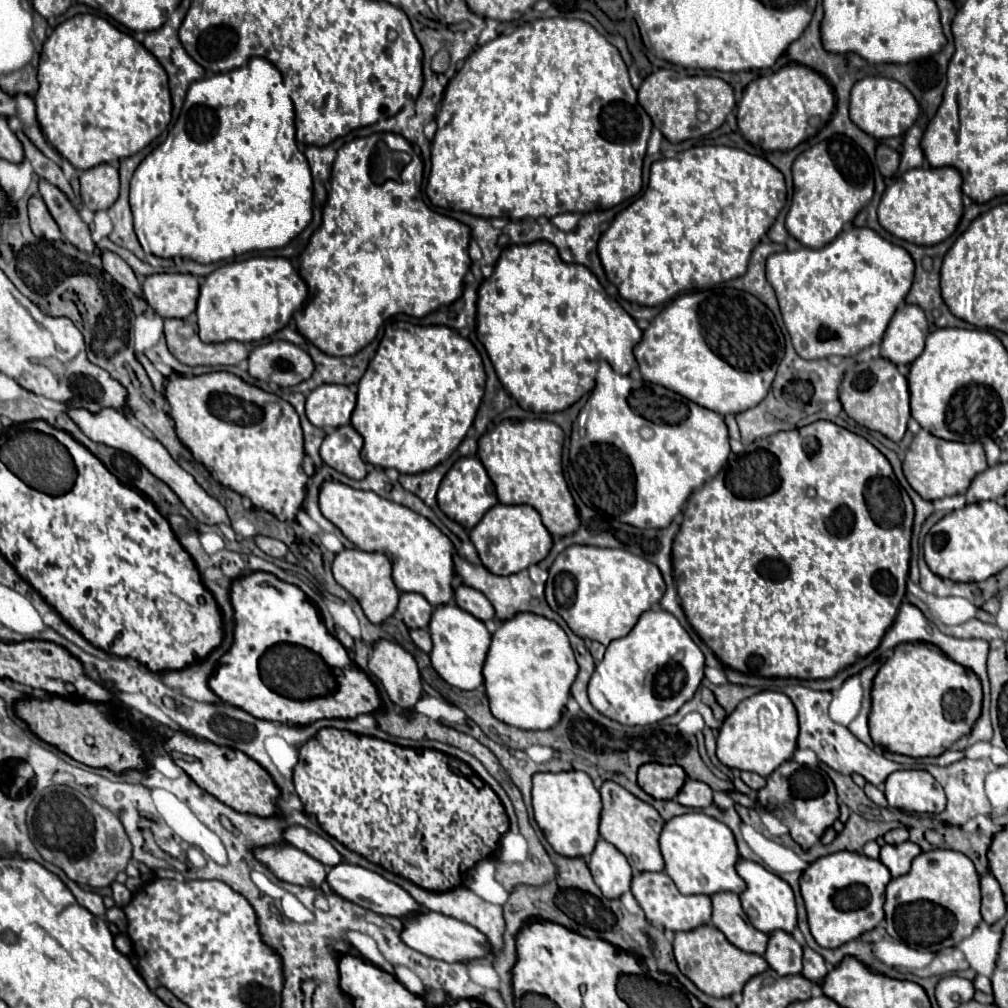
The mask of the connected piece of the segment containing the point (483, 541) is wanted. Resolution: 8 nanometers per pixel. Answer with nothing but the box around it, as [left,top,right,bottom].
[470,506,552,576]

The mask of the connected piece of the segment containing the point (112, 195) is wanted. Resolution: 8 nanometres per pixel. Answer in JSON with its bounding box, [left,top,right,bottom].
[80,164,118,210]

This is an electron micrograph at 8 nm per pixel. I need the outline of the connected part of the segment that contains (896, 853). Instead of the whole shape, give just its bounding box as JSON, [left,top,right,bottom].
[880,842,922,876]

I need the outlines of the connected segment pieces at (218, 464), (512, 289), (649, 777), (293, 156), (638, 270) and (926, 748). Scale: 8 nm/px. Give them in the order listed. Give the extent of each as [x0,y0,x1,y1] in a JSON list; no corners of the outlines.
[[164,372,308,520],[478,242,642,412],[638,762,686,800],[129,58,312,264],[597,146,786,306],[870,642,982,758]]

